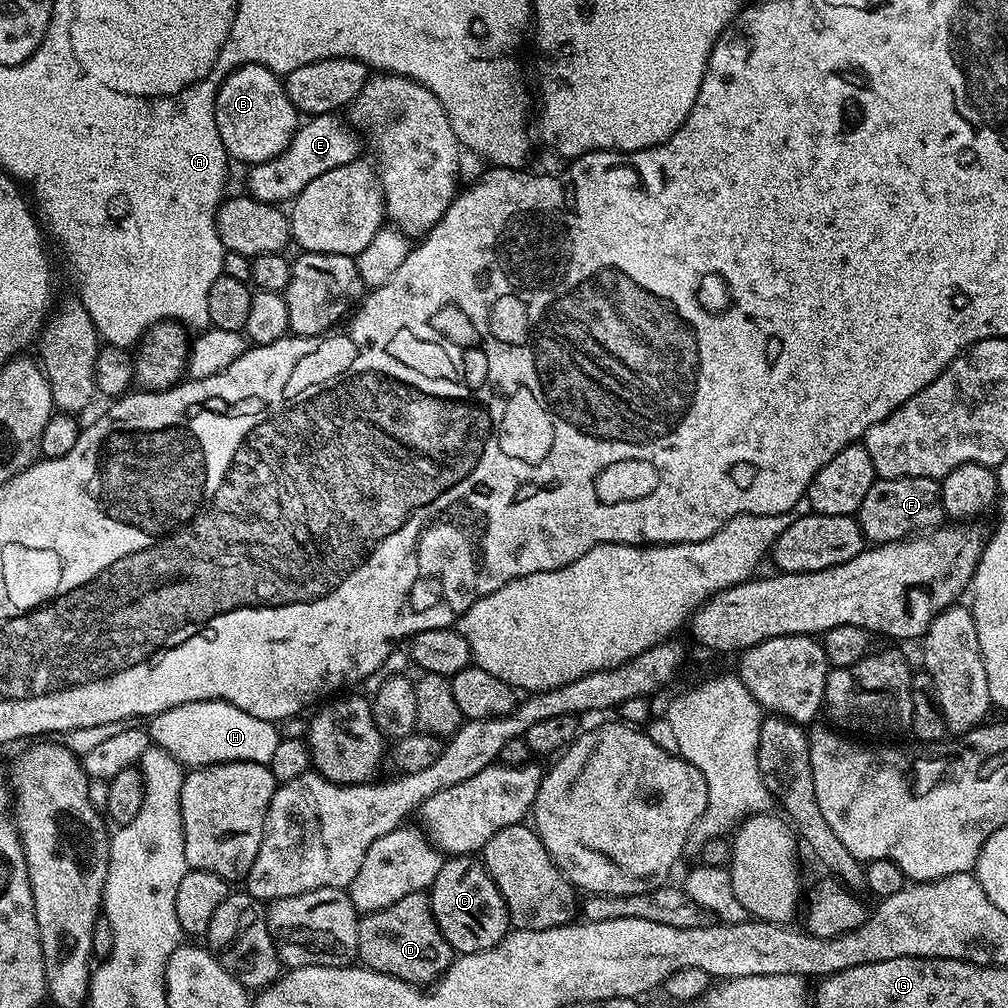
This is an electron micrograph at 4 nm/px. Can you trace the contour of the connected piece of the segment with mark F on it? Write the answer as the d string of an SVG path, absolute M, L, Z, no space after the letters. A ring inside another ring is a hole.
M890 478L876 479L870 486L866 498L862 498L862 506L858 513L860 528L864 531L865 541L873 545L889 544L895 540L906 540L932 529L941 527L946 517L942 506L940 481L930 478Z

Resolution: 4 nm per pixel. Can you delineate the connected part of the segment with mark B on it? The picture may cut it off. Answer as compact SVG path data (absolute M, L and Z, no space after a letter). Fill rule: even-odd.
M244 64L219 85L214 118L229 157L251 166L281 156L298 127L298 113L286 94L283 79L266 66Z

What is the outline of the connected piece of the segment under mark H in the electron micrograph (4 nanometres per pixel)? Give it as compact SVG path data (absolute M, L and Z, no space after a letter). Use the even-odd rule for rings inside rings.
M199 700L162 710L147 721L146 731L149 741L155 747L169 752L188 770L226 762L271 765L274 750L278 750L282 739L273 721L254 718L254 714L238 710L238 706L234 706L229 700Z

